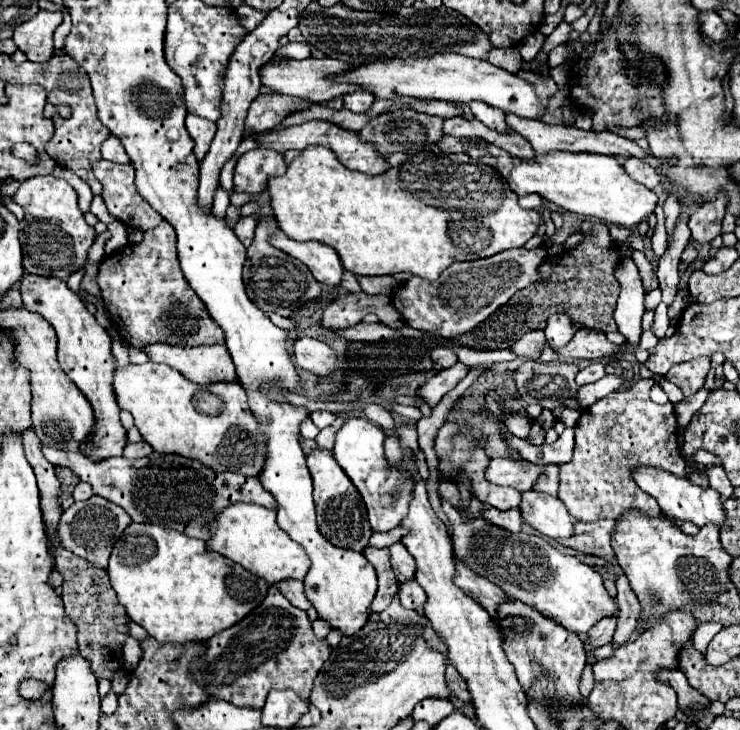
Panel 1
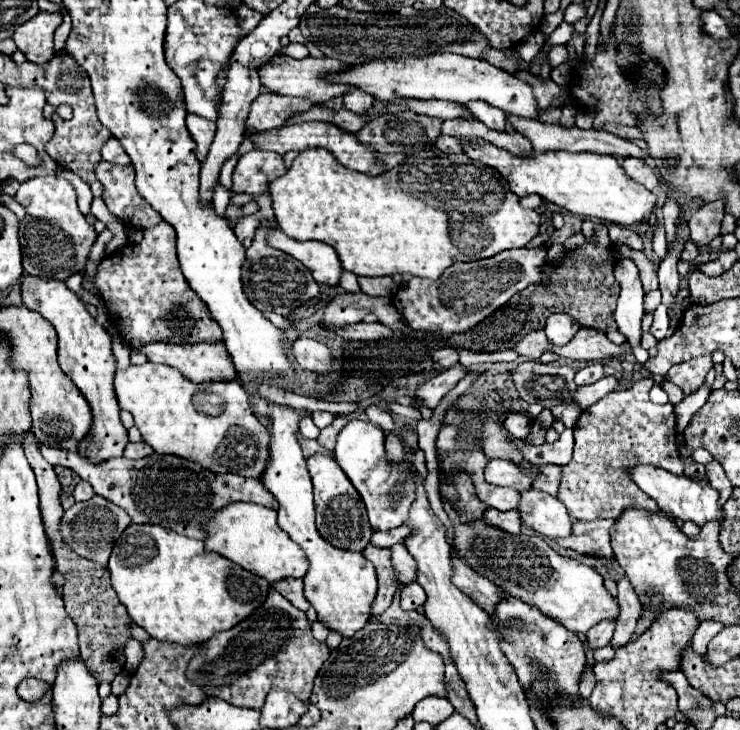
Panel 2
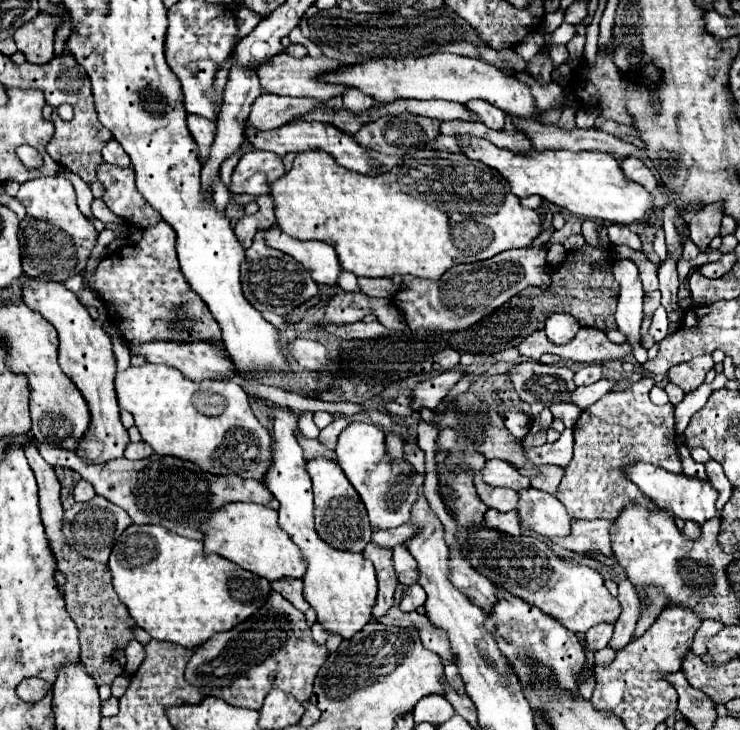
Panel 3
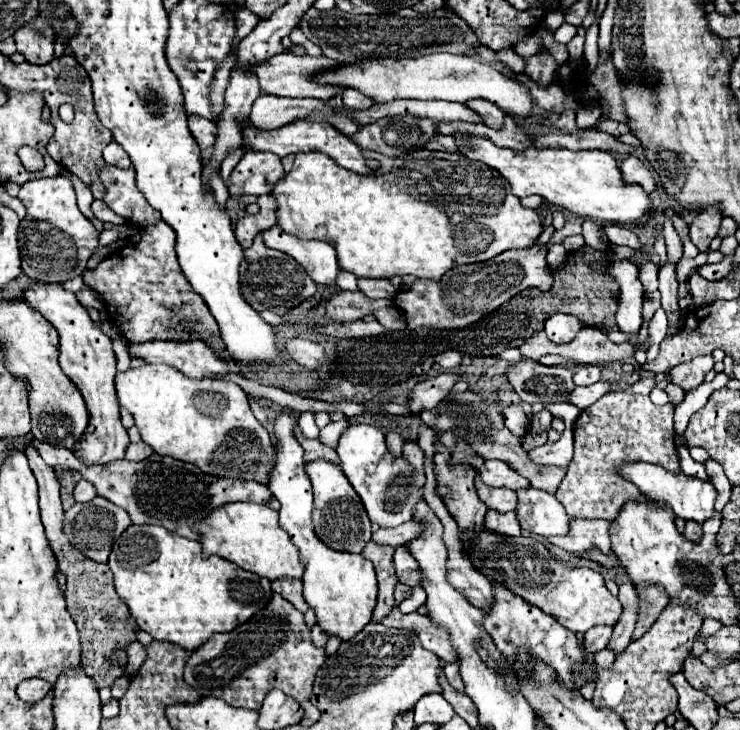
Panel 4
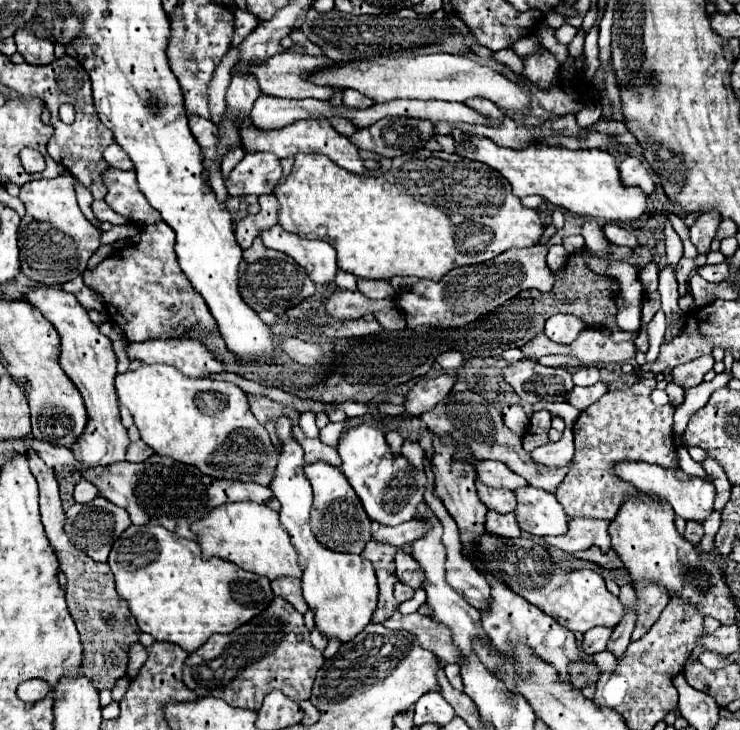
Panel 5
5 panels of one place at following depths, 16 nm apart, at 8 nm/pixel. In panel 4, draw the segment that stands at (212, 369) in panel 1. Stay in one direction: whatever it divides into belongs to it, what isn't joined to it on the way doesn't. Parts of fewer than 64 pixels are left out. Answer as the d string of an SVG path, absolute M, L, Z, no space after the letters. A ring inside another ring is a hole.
M148 340L144 344L128 344L130 358L142 358L146 364L168 364L188 378L214 378L228 372L228 362L200 340Z

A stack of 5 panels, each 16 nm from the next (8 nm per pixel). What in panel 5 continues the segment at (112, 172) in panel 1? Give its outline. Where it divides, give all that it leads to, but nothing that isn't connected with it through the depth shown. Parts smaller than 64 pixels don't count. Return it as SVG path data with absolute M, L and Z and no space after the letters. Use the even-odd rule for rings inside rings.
M108 168L102 178L108 188L108 194L104 200L114 212L126 218L130 218L130 214L134 212L134 222L140 226L156 224L162 220L160 214L152 210L146 196L138 190L134 172L120 172L116 168Z

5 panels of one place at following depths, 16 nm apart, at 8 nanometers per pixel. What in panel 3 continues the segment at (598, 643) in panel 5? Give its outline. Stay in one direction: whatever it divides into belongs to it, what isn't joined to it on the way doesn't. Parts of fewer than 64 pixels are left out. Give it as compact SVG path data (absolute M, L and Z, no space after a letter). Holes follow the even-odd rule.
M600 624L600 626L594 626L586 632L584 646L586 646L588 652L596 652L596 650L606 648L610 638L612 638L612 626L610 624Z

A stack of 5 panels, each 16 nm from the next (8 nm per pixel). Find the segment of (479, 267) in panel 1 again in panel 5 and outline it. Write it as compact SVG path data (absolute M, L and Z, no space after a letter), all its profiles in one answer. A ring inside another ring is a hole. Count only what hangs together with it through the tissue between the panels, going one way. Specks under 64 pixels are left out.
M536 244L532 248L512 248L484 264L454 268L440 282L420 280L410 292L400 294L396 304L406 314L410 328L458 328L460 324L480 318L484 312L492 312L496 306L518 296L522 290L536 288L540 292L550 292L554 286L554 272L546 266L546 252L548 248L544 244Z

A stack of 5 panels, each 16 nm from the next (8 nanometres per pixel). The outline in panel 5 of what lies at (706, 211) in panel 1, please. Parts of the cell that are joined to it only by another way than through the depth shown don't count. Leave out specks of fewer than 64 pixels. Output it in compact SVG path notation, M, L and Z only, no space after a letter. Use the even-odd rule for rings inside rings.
M716 212L700 214L700 218L696 218L696 222L690 228L690 240L696 246L698 254L708 254L710 252L710 242L716 236L718 224L720 224L720 220L718 220Z

